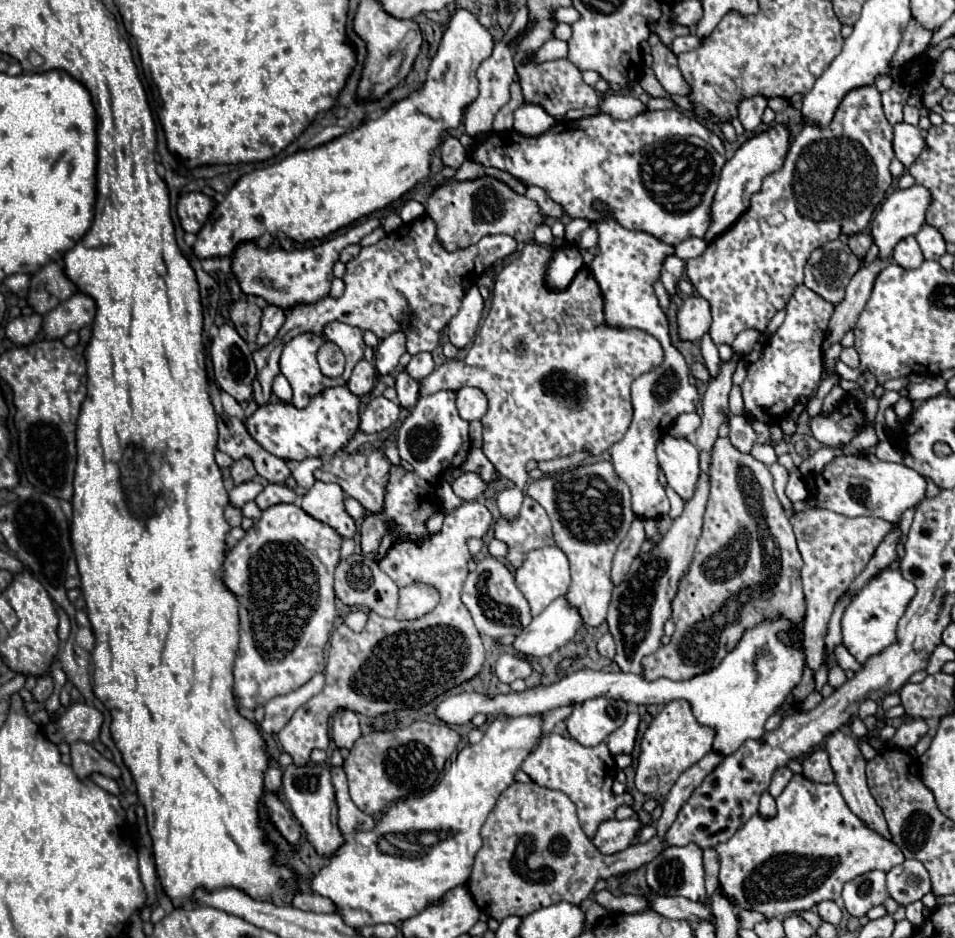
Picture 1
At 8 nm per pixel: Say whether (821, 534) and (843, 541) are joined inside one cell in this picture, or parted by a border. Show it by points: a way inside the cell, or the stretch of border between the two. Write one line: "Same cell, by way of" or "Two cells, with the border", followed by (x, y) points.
Same cell, by way of (829, 540)

